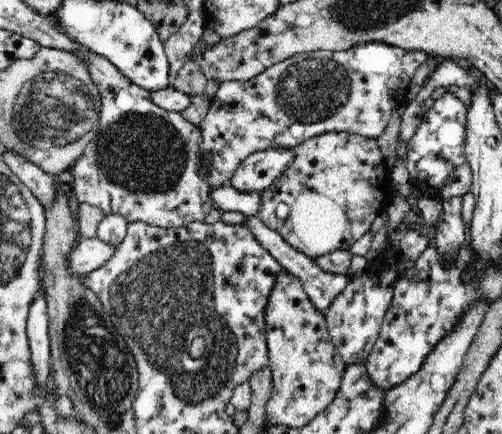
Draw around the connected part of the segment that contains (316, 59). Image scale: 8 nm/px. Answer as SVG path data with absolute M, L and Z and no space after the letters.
M364 42L349 50L318 50L294 54L250 79L220 82L207 116L198 126L203 137L201 171L213 187L227 184L235 169L250 154L268 148L295 148L309 138L328 132L344 132L377 138L383 134L393 111L407 94L408 84L428 55L384 42Z

